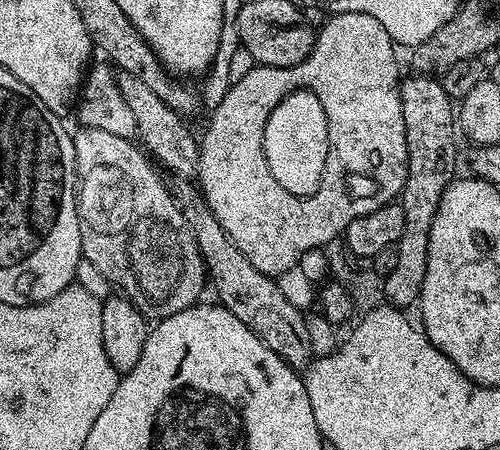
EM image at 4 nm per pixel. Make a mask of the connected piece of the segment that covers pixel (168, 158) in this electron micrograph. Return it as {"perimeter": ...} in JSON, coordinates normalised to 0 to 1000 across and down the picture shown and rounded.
{"perimeter":[[[238,158],[234,173],[242,216],[250,216],[250,233],[258,233],[258,244],[266,249],[276,316],[290,329],[292,342],[320,373],[330,371],[344,380],[352,400],[388,400],[398,378],[398,318],[392,302],[390,309],[382,302],[382,291],[372,278],[376,271],[368,258],[338,242],[338,233],[330,233],[330,224],[322,224],[322,216],[314,216],[314,207],[306,207],[306,198],[298,198],[298,189],[274,180],[274,171]]]}

